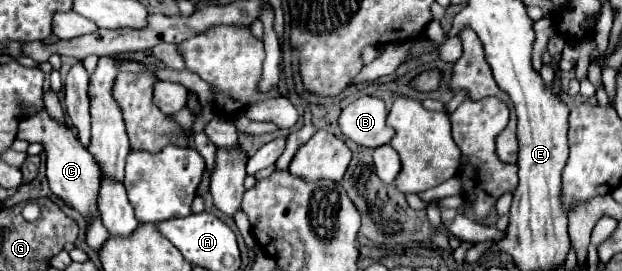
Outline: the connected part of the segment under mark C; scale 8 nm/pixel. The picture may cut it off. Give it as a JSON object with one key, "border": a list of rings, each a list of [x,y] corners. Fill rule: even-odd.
{"border":[[[38,113],[36,117],[26,117],[20,121],[18,127],[18,139],[26,140],[29,143],[42,143],[48,161],[46,161],[46,177],[50,183],[50,189],[56,197],[60,197],[68,207],[78,211],[82,219],[86,221],[86,227],[90,227],[92,219],[100,217],[98,209],[98,195],[100,195],[100,169],[92,155],[76,141],[76,135],[62,125],[56,125],[48,113]]]}

